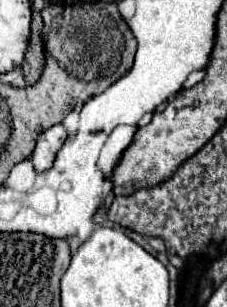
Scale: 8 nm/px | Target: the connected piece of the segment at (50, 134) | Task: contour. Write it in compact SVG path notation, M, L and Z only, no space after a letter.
M61 123L49 127L47 131L43 131L39 135L39 141L37 141L35 151L31 155L33 165L35 165L37 171L47 171L53 165L55 153L61 149L65 137L67 137L67 131L65 131L65 127Z

